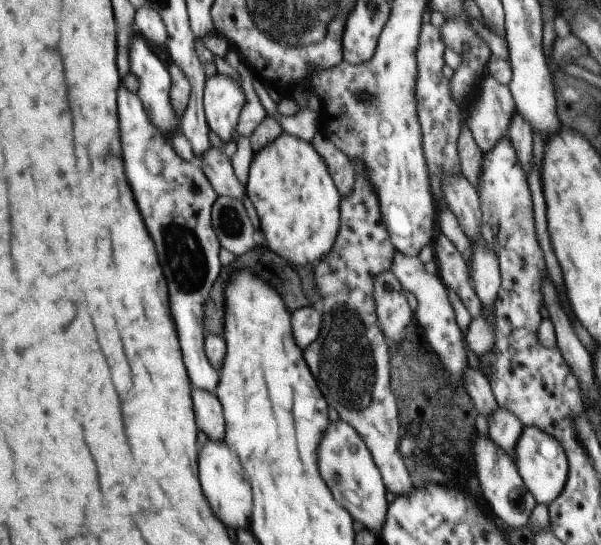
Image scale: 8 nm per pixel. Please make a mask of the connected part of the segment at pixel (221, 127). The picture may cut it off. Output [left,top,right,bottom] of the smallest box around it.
[204,72,246,144]

